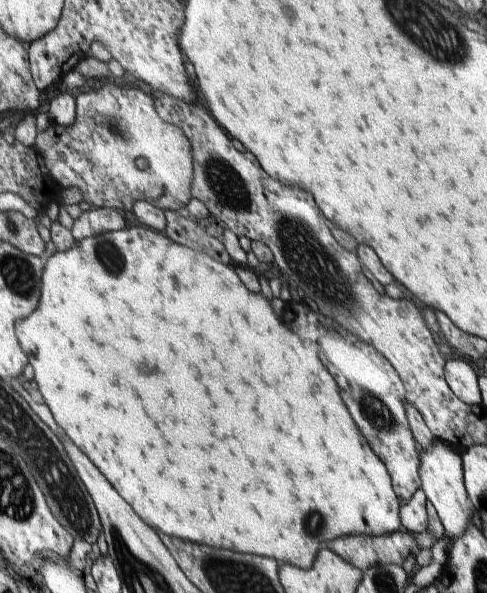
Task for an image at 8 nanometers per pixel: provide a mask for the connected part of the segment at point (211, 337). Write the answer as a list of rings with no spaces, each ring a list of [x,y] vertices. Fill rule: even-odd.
[[[144,225],[84,238],[68,251],[57,251],[52,257],[45,260],[43,287],[41,288],[41,295],[44,295],[44,303],[40,303],[40,311],[36,311],[36,315],[19,320],[16,325],[16,331],[17,338],[20,339],[23,350],[25,353],[28,351],[28,355],[32,355],[34,379],[38,381],[40,393],[44,395],[44,403],[50,407],[56,423],[62,427],[62,430],[66,431],[65,435],[80,448],[80,451],[83,451],[88,456],[88,459],[91,459],[92,463],[107,476],[110,483],[116,488],[116,491],[119,491],[119,494],[135,508],[138,515],[146,523],[168,535],[176,536],[183,540],[199,544],[204,543],[204,545],[210,547],[228,547],[230,551],[244,551],[244,554],[252,553],[252,555],[274,558],[279,563],[295,564],[296,567],[307,570],[315,563],[319,551],[335,539],[362,534],[365,536],[383,536],[404,530],[400,517],[402,501],[394,491],[390,474],[384,462],[375,454],[368,439],[356,427],[352,415],[348,413],[348,409],[346,409],[346,405],[344,405],[344,401],[340,397],[340,389],[338,389],[336,381],[332,379],[332,375],[328,373],[328,369],[322,365],[322,361],[304,347],[304,343],[300,341],[300,337],[294,335],[290,329],[284,327],[282,319],[270,307],[270,301],[266,301],[266,297],[260,295],[260,293],[250,293],[244,287],[243,280],[240,279],[239,275],[236,275],[236,272],[232,269],[232,266],[228,264],[222,265],[222,262],[214,259],[212,255],[206,252],[196,251],[191,247],[186,247],[184,244],[176,243],[163,232],[156,231],[153,228],[147,228]]]

